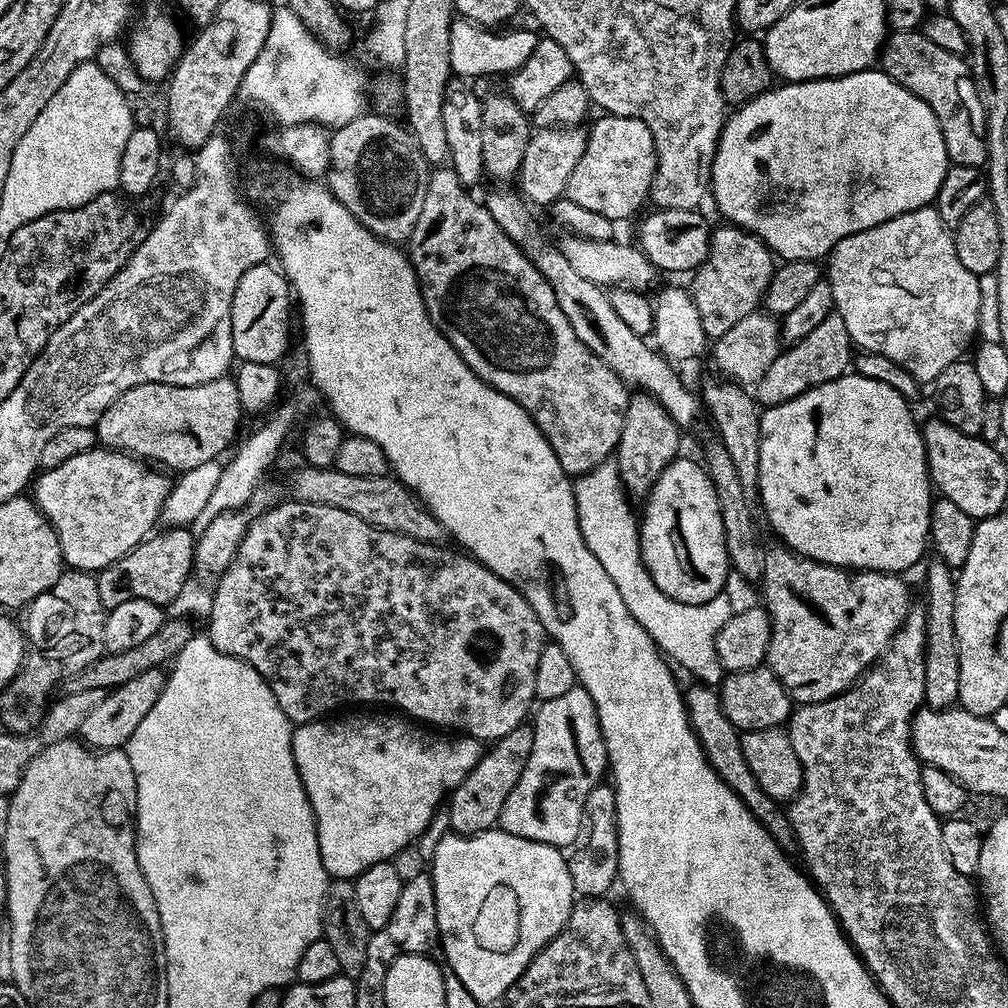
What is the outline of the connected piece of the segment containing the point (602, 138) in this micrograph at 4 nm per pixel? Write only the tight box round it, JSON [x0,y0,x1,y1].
[566,114,656,222]

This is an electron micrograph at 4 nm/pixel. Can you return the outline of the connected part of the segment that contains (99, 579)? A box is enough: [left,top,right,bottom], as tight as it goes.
[95,526,196,610]

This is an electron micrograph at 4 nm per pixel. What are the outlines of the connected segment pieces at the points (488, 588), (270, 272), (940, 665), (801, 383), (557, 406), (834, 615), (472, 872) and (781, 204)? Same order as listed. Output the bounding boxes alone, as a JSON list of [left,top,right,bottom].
[[206,499,546,742],[232,262,294,365],[922,558,959,708],[755,311,854,408],[406,166,630,478],[762,547,914,705],[430,830,577,1006],[710,70,950,261]]

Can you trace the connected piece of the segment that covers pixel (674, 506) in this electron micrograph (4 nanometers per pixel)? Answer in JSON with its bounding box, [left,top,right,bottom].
[639,458,730,604]

